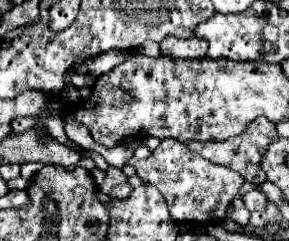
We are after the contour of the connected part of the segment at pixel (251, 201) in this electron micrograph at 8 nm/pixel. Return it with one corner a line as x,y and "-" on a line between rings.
251,190
251,192
247,192
247,194
243,196
243,202
245,202
245,206
247,206
249,212
255,212
255,210
265,210
269,200
267,200
267,196
265,196
263,192

